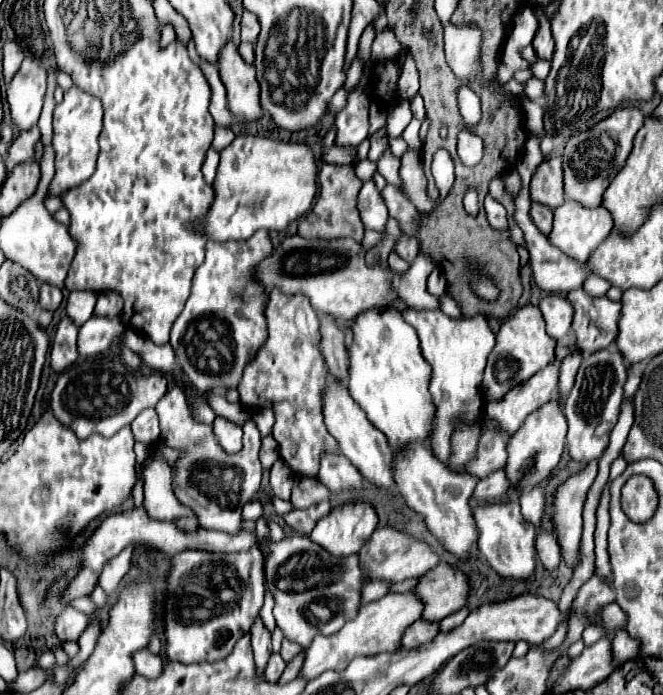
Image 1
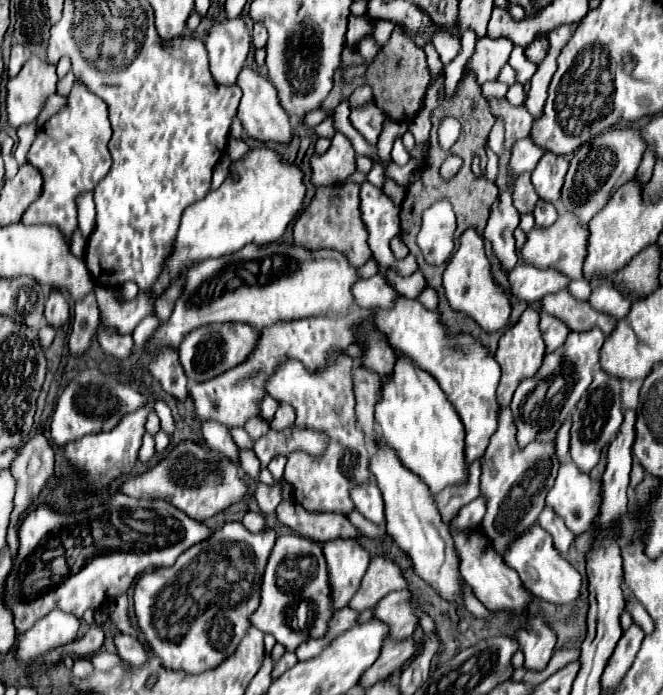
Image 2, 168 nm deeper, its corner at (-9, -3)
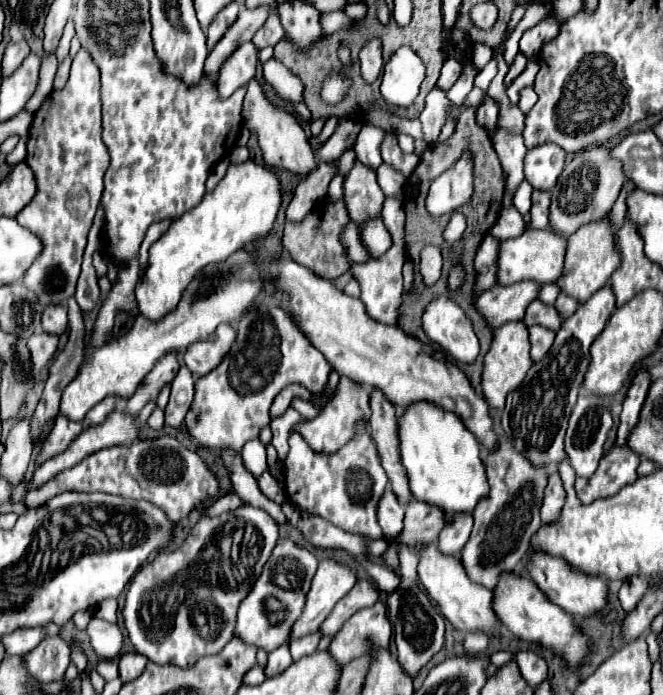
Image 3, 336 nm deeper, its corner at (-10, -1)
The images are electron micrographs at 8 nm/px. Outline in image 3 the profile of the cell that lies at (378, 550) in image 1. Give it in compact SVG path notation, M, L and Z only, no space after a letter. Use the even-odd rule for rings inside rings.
M359 580L349 590L349 594L345 598L341 598L341 602L333 608L333 612L321 624L321 628L319 628L321 638L333 636L335 630L339 630L347 618L351 618L355 612L359 612L359 610L369 608L371 604L375 604L377 598L379 598L379 594L373 590L373 586L367 580Z

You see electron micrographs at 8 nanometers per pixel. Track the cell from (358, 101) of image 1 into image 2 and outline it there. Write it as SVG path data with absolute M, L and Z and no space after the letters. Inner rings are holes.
M336 132L330 150L322 156L312 156L310 164L312 164L312 182L316 186L340 184L350 174L356 172L356 152L352 148L352 142L344 134Z

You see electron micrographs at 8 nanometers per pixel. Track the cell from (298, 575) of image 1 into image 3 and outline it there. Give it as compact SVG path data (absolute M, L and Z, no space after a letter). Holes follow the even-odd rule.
M279 538L271 558L267 560L261 576L255 582L255 588L251 588L251 594L247 594L247 598L243 598L243 602L239 604L237 626L235 626L233 636L241 638L249 646L263 648L265 652L273 652L275 648L283 646L283 642L287 642L287 638L291 634L293 622L299 618L299 614L303 610L305 594L311 586L311 578L317 570L317 564L319 564L317 558L309 550L297 546L289 538ZM269 600L277 600L281 604L281 608L283 608L281 618L273 618Z

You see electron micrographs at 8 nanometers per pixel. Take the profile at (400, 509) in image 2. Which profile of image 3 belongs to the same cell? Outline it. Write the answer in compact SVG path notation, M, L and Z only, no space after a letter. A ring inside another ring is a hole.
M437 544L425 546L419 550L419 582L425 586L427 594L439 604L441 614L451 622L455 630L469 632L479 630L489 636L499 636L499 618L493 610L493 590L487 590L479 584L473 584L457 556L445 556L437 550Z

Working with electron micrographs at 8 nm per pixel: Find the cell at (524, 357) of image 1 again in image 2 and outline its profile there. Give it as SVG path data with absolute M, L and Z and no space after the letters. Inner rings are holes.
M526 308L524 314L520 316L520 320L512 328L508 328L498 342L496 360L502 366L502 378L500 378L500 386L498 386L500 408L508 408L512 394L518 388L518 384L524 378L534 376L538 372L538 368L542 366L542 360L544 360L544 354L546 354L546 344L542 340L542 332L538 332L538 320L540 320L540 314L532 308Z

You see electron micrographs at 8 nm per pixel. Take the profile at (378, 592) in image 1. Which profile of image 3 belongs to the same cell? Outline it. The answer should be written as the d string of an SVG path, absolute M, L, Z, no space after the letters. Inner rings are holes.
M315 632L315 634L303 636L303 638L299 638L299 640L293 640L293 642L289 644L293 660L299 660L299 658L303 658L303 656L307 656L307 654L313 654L313 652L317 650L319 638L321 638L319 632Z

